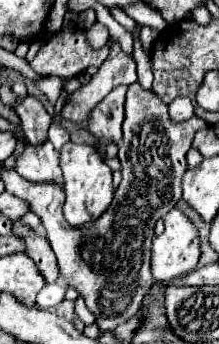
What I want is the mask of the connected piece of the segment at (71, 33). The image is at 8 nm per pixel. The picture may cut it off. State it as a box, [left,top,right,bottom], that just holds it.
[30,27,108,77]

